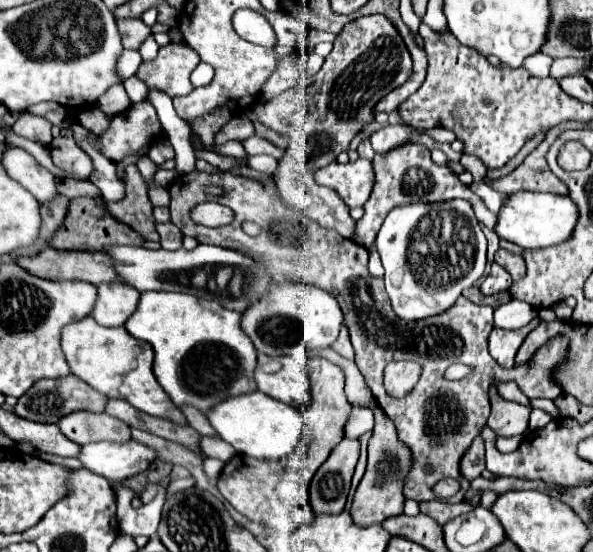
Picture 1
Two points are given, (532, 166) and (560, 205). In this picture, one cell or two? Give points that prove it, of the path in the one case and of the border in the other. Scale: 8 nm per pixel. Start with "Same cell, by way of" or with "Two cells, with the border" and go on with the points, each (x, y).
Two cells, with the border (506, 195), (513, 194), (518, 190), (549, 192), (552, 194), (567, 195)

